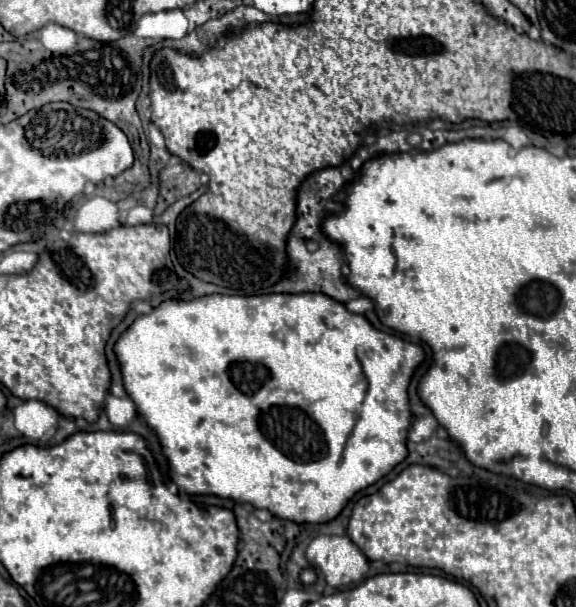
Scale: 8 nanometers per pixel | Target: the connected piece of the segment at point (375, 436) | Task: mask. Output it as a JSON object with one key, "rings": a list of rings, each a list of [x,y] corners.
{"rings":[[[270,293],[270,295],[204,295],[192,301],[166,299],[152,309],[150,315],[140,315],[116,341],[114,353],[120,363],[124,389],[136,405],[138,415],[158,435],[162,453],[168,461],[172,483],[188,493],[218,495],[234,501],[250,503],[258,509],[268,509],[272,515],[296,523],[326,523],[332,521],[360,489],[384,477],[406,455],[406,431],[410,427],[408,383],[414,369],[424,359],[424,349],[396,335],[374,329],[362,315],[350,313],[338,301],[330,301],[324,293]]]}

